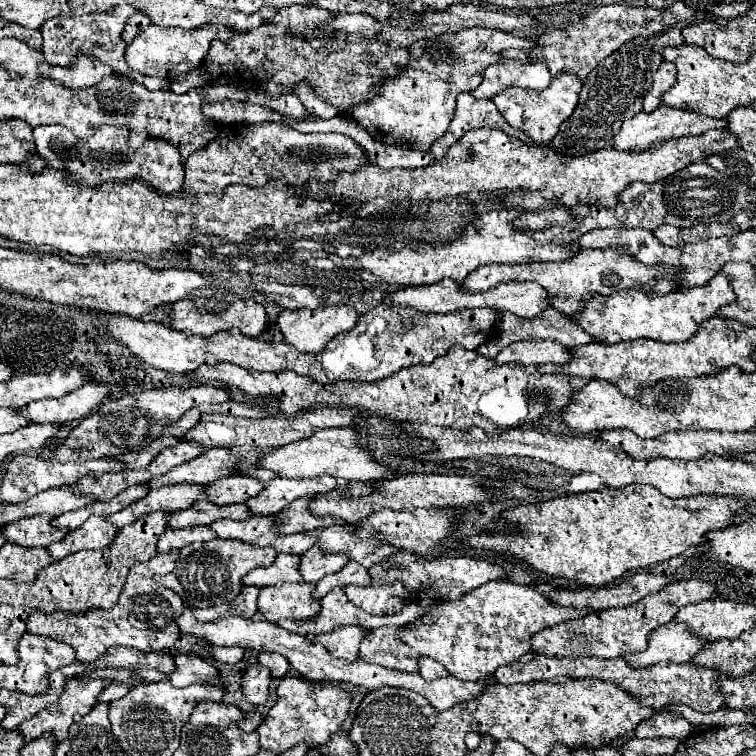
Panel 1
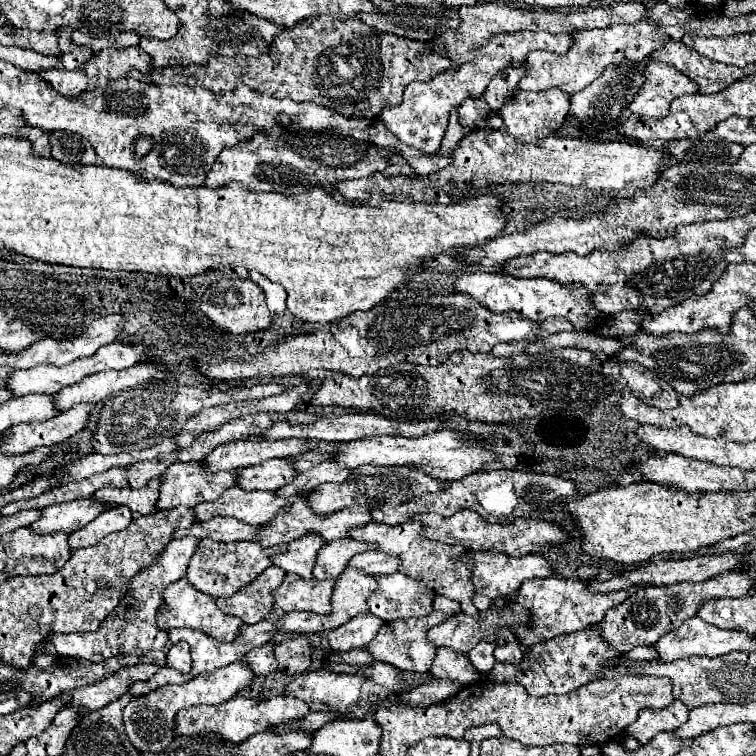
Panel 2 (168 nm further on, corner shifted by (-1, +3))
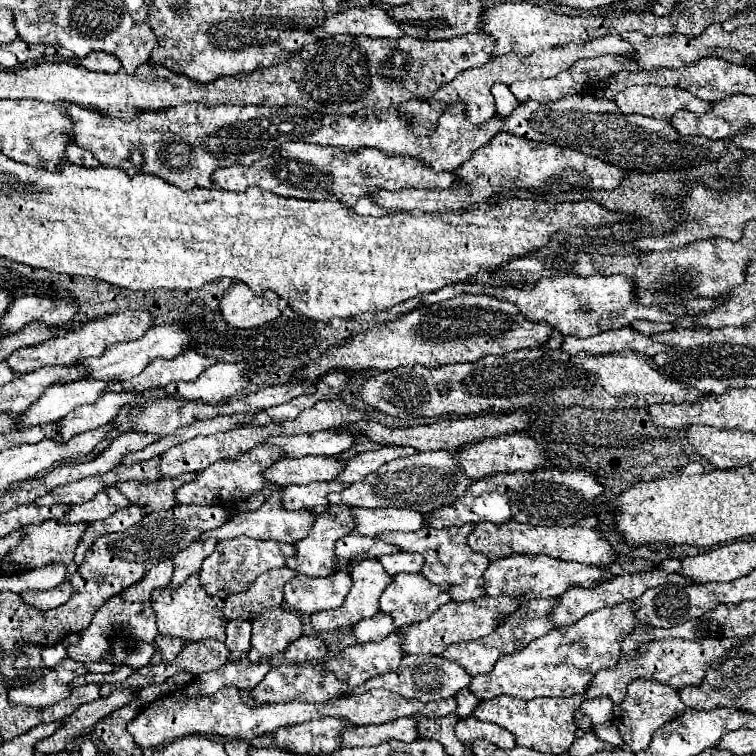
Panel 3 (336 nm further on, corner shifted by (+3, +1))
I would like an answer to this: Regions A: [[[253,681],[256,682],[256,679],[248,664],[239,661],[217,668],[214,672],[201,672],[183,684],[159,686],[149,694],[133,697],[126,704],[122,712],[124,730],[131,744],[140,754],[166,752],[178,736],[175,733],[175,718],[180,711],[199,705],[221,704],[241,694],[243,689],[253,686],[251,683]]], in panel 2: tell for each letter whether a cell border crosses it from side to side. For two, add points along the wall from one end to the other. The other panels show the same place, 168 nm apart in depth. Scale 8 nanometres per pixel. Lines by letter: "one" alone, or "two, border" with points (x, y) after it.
A: one

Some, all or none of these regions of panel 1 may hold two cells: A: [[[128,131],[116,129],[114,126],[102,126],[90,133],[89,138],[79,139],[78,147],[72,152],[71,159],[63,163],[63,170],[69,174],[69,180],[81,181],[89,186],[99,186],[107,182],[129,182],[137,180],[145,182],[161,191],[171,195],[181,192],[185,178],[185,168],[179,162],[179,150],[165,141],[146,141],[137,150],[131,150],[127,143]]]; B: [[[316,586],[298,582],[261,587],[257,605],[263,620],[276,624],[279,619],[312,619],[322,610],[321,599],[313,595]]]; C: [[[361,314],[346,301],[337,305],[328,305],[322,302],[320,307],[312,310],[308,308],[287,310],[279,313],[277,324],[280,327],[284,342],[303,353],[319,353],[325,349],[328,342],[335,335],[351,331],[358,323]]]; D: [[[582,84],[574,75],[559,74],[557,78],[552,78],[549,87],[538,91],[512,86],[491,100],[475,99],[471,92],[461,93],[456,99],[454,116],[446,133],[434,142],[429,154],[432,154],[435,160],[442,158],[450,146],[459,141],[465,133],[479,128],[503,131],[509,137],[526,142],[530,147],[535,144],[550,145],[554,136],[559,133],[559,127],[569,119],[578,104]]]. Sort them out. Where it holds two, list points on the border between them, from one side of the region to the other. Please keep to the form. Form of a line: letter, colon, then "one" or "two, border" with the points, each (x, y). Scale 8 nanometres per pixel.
A: one
B: one
C: one
D: two, border (490, 100), (495, 104), (495, 107), (510, 127), (520, 130), (535, 143)

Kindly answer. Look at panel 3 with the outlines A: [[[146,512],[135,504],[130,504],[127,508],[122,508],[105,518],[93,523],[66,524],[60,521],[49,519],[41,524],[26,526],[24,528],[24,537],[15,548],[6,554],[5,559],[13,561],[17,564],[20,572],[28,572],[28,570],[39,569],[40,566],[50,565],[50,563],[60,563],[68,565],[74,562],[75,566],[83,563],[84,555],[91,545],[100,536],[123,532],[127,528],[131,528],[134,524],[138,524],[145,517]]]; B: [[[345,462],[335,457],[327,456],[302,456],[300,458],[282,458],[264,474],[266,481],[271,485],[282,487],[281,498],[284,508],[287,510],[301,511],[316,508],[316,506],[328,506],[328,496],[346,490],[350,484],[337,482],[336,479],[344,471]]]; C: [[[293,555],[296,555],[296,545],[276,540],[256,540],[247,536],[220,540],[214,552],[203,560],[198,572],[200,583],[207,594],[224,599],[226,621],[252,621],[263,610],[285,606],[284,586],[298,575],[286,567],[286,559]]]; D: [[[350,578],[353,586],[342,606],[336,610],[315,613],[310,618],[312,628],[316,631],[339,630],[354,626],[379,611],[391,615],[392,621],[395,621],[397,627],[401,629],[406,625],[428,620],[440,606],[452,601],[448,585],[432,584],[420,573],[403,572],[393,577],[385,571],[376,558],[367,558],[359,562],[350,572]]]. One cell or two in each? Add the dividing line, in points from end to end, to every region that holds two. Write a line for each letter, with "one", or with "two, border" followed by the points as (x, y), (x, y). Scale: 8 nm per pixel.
A: two, border (90, 523), (83, 531), (74, 549), (73, 561)
B: two, border (335, 481), (313, 481), (311, 483), (289, 484), (282, 487)
C: two, border (285, 567), (272, 567), (261, 573), (245, 589), (228, 594), (223, 598)
D: two, border (394, 577), (379, 596), (380, 610)

